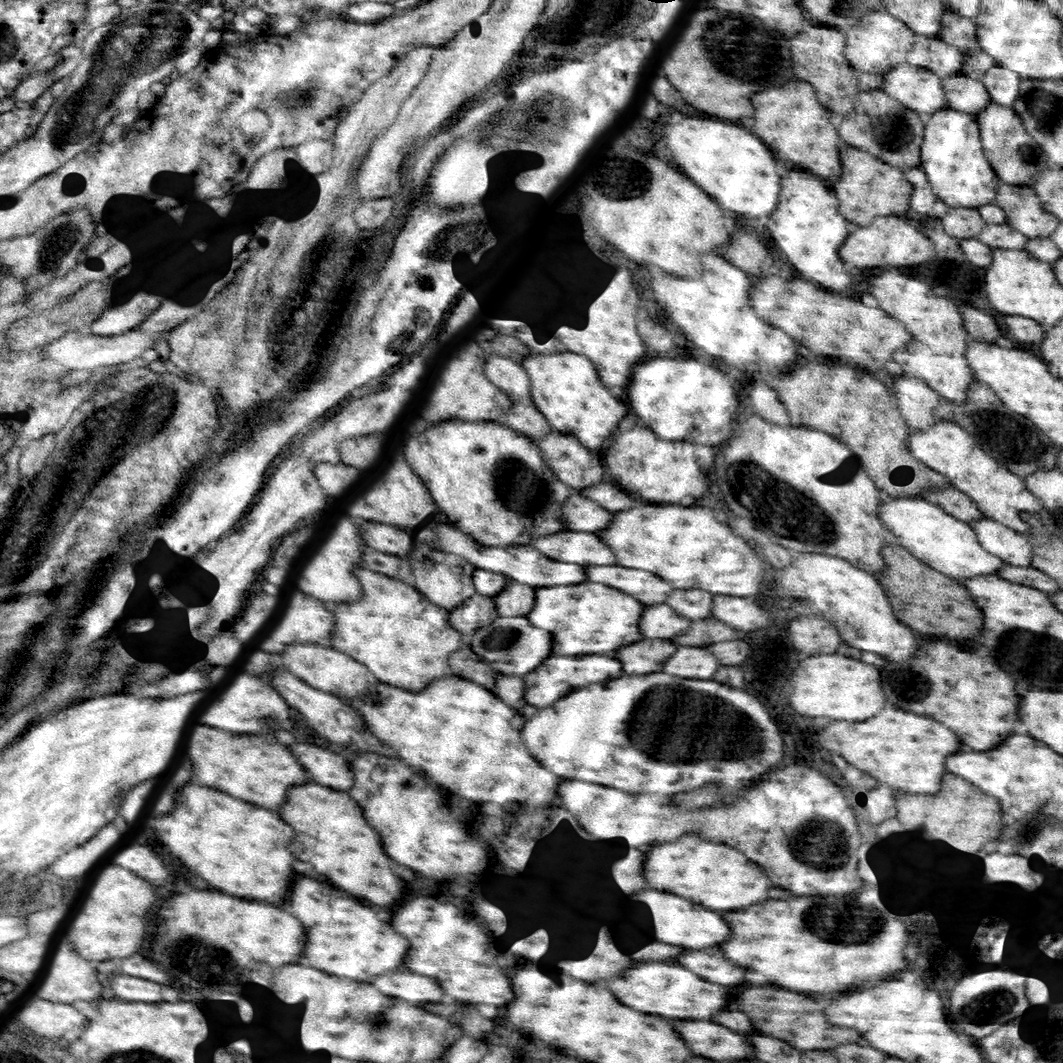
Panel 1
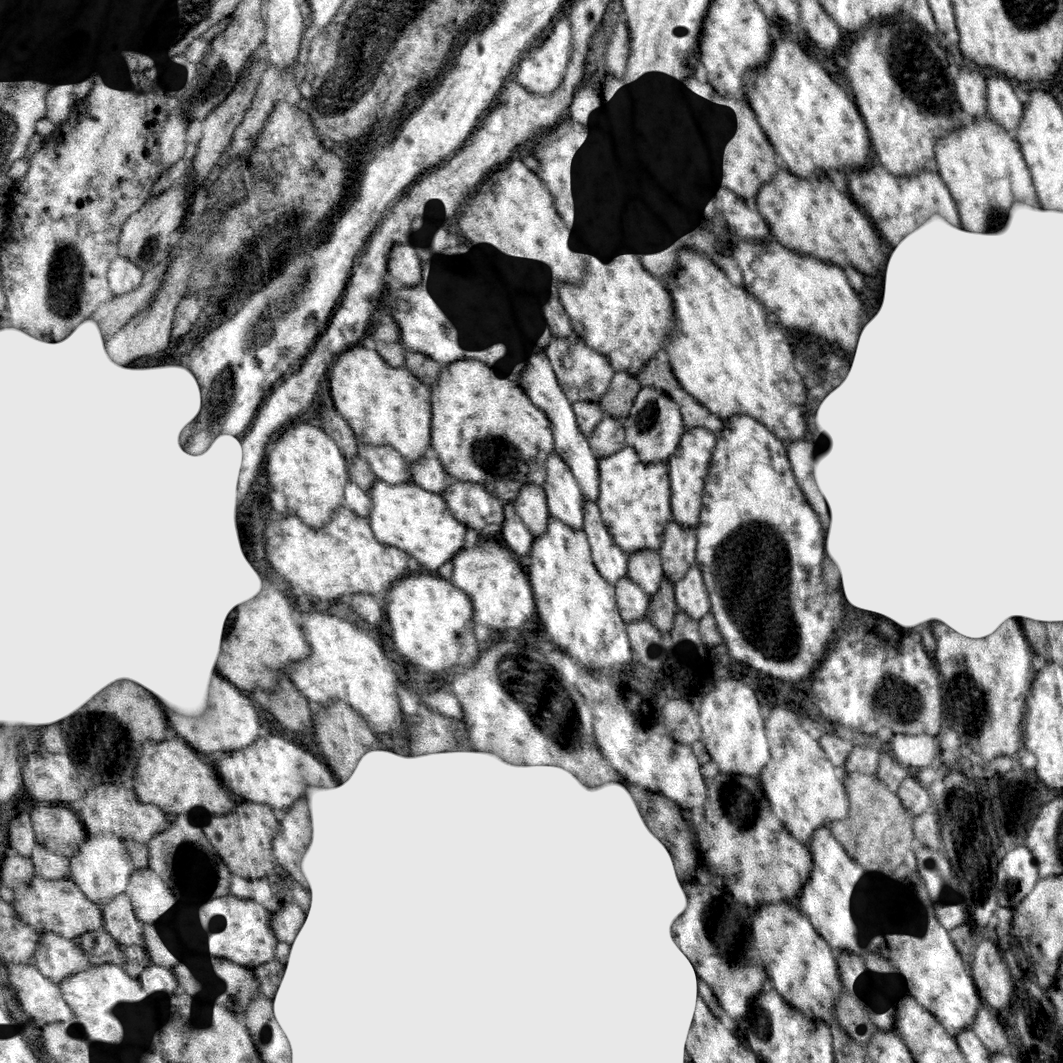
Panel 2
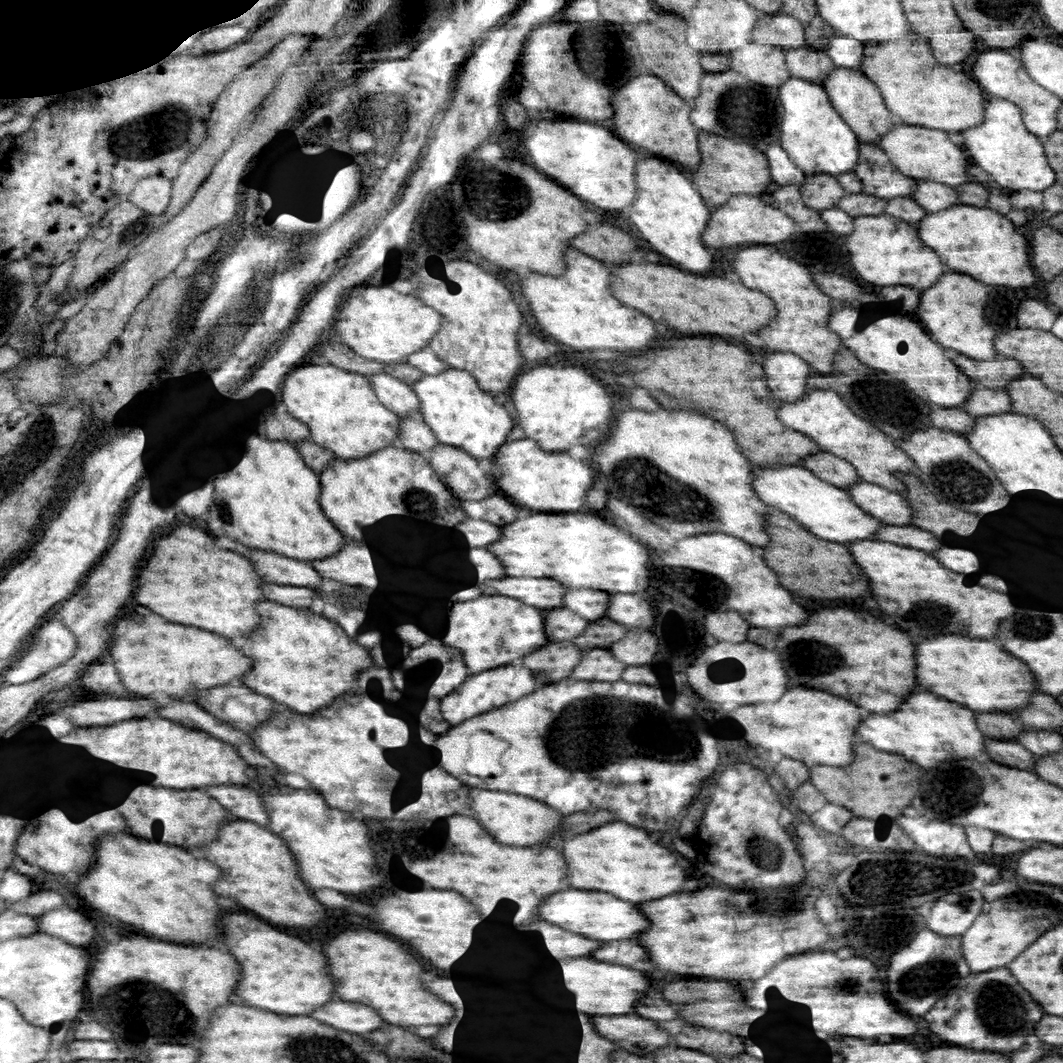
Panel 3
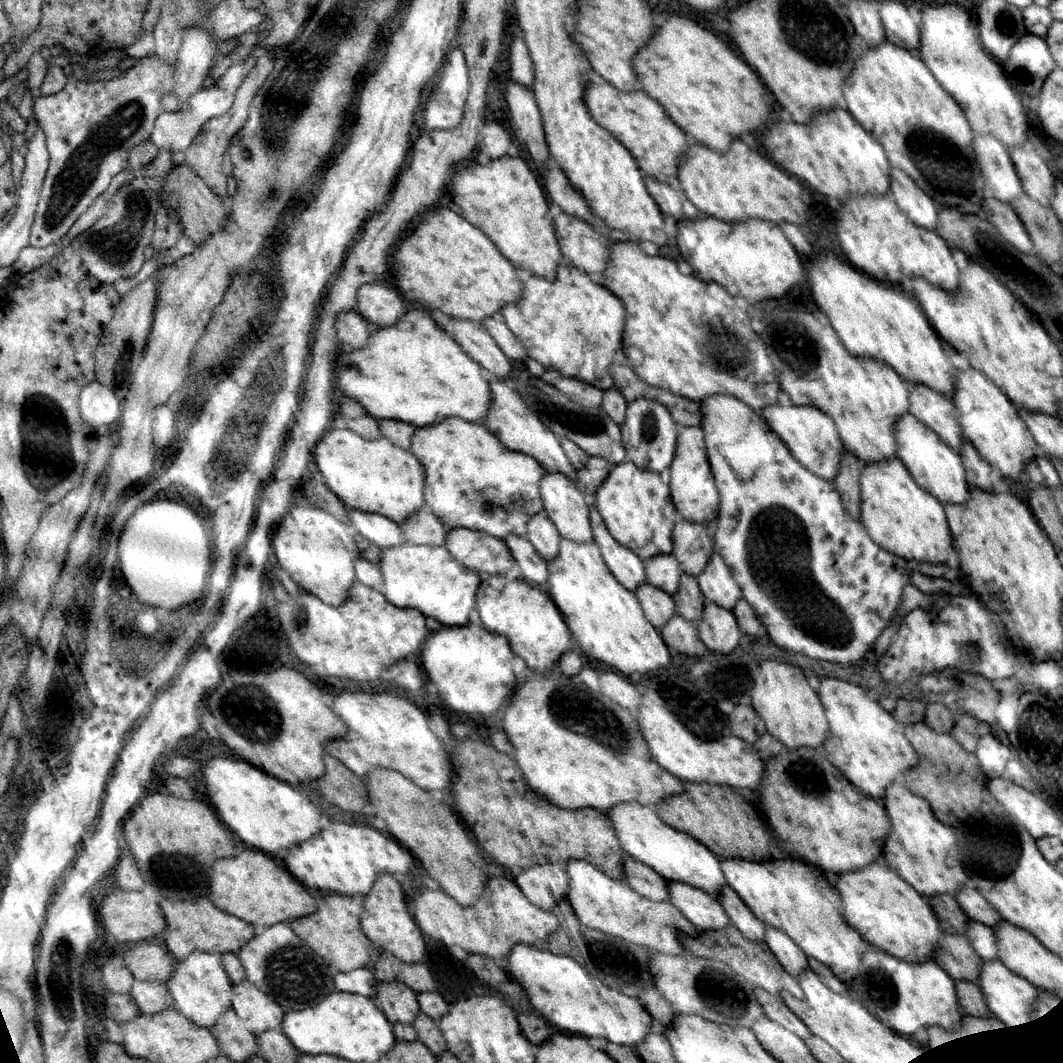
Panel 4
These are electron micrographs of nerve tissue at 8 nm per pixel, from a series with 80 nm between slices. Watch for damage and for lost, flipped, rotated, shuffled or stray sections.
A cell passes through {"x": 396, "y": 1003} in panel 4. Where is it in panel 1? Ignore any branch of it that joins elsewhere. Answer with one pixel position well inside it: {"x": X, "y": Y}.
{"x": 964, "y": 223}

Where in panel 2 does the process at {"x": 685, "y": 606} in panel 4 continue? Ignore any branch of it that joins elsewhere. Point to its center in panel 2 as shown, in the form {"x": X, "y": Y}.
{"x": 662, "y": 608}

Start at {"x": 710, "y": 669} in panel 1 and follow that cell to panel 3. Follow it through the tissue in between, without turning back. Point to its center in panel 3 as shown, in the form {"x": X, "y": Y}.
{"x": 596, "y": 665}

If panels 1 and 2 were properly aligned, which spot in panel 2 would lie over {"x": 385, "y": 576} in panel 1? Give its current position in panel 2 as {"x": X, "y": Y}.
{"x": 573, "y": 320}

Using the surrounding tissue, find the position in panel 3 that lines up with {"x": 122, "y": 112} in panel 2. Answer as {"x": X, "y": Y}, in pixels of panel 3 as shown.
{"x": 0, "y": 231}

